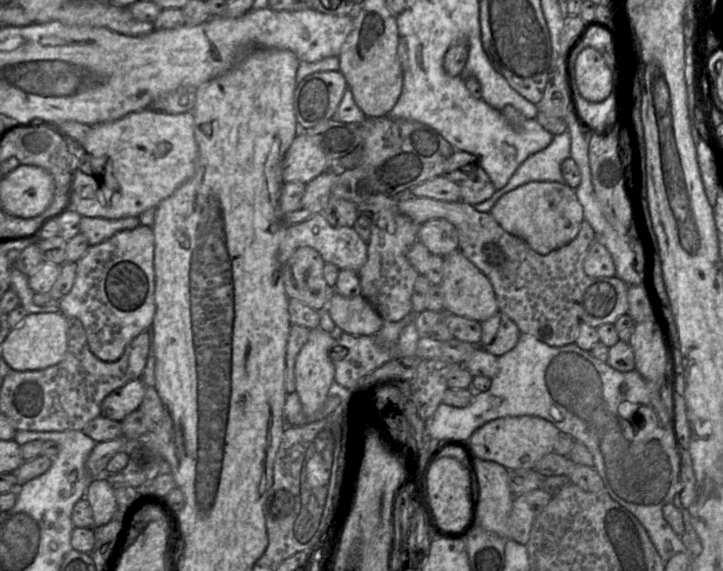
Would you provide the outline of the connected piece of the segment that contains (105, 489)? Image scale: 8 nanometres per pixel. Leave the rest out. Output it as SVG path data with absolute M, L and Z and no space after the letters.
M104 476L95 478L88 486L85 498L92 508L95 527L107 524L119 510L114 490Z

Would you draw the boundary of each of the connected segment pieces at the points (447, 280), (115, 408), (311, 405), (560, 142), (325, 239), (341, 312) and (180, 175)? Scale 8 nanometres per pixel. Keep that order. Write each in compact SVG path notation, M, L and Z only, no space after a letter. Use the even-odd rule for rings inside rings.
M458 249L443 257L443 308L457 316L484 322L499 311L495 292L489 279Z
M134 379L112 391L101 404L101 416L122 421L137 410L143 401L146 385L142 379Z
M320 327L311 329L307 342L296 358L295 391L306 416L321 408L334 384L335 366L329 357L329 351L335 340L336 334Z
M569 131L555 135L545 149L530 155L516 169L508 183L482 203L472 205L478 212L488 213L495 202L507 192L532 181L565 183L561 172L562 162L570 157L571 135Z
M318 213L309 219L287 226L286 234L280 244L277 259L284 265L297 248L309 246L320 253L323 260L334 264L340 270L347 269L358 273L367 261L367 242L365 242L353 227L333 227Z
M332 291L326 309L338 330L352 335L374 336L384 322L362 294L347 298Z
M151 108L129 113L121 119L98 123L91 126L87 138L81 143L84 150L82 165L75 171L72 189L68 197L70 209L84 217L120 219L138 217L148 208L155 208L169 197L182 183L189 179L195 170L198 145L194 135L194 115L192 112L168 114ZM102 165L105 171L99 179L91 170Z

